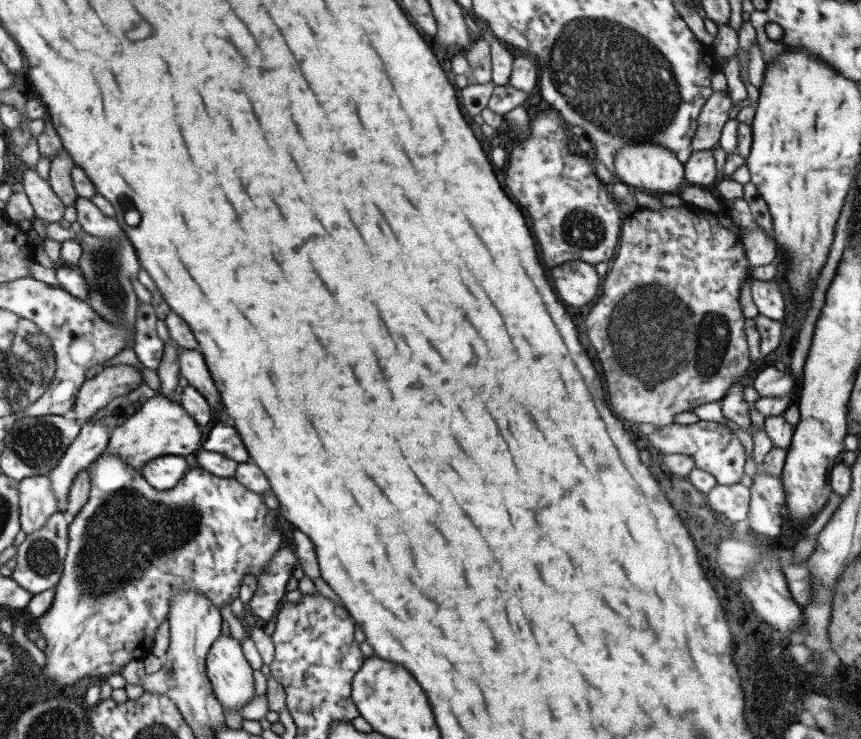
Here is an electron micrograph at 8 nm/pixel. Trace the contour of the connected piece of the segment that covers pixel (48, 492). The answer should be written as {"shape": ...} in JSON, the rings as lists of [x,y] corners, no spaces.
{"shape":[[[48,475],[23,478],[17,486],[20,529],[28,535],[40,529],[59,508]]]}

